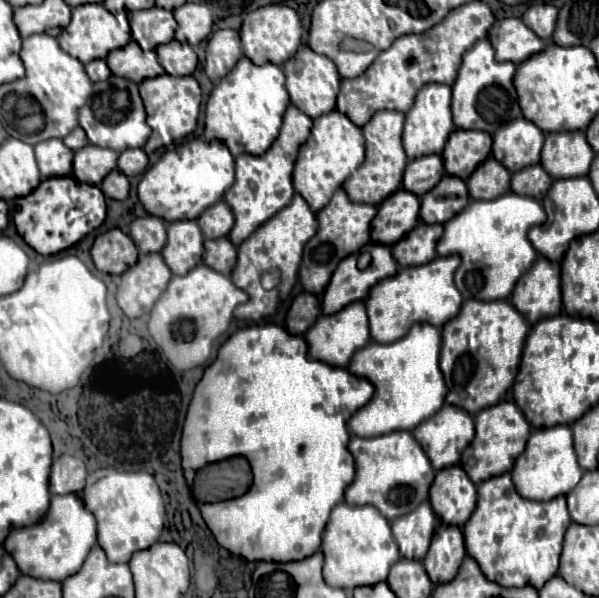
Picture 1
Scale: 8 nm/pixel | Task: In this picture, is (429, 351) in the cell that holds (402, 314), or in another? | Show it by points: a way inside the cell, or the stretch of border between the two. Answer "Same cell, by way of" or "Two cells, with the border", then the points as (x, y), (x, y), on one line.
Two cells, with the border (388, 342), (404, 337), (404, 334), (407, 334), (408, 330), (416, 322), (430, 322), (431, 325), (441, 329)

